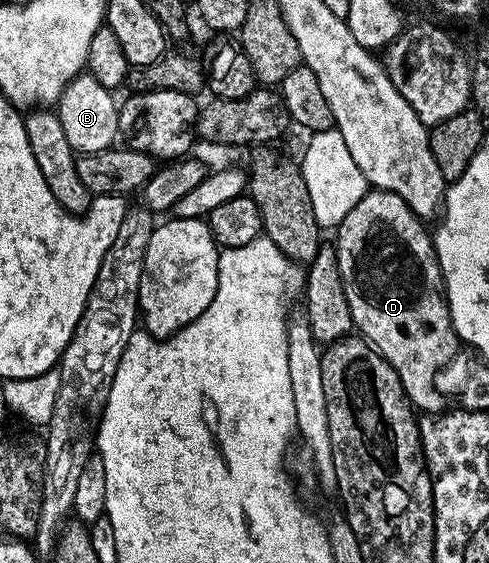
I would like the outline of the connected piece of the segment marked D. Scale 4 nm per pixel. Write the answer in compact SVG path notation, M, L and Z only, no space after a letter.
M372 188L345 215L337 228L339 238L334 238L333 244L339 257L341 279L345 283L354 328L395 368L412 406L424 414L438 415L444 412L445 405L442 391L435 386L435 376L454 359L457 338L451 325L443 272L439 269L433 237L423 225L426 224L411 210L409 203L401 199L401 195Z

